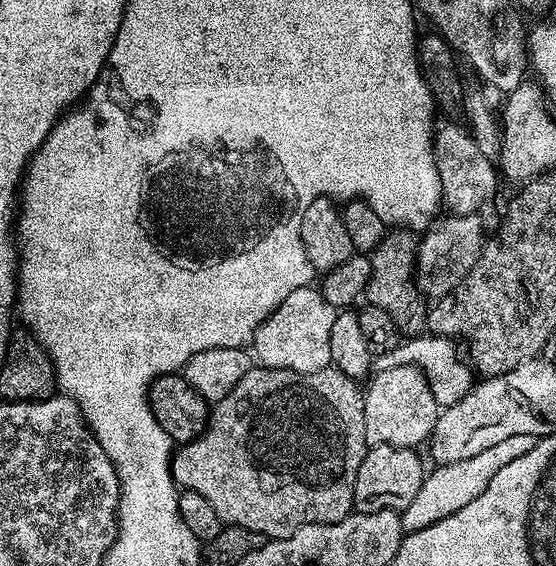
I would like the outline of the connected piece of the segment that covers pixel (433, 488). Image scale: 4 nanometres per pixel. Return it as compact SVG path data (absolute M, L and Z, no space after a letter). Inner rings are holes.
M534 436L509 437L506 441L501 441L498 445L493 445L490 449L475 454L474 457L433 466L425 474L422 489L418 489L414 501L410 501L410 505L406 505L406 509L399 512L401 528L405 532L426 529L430 525L450 517L450 513L458 513L458 509L470 505L470 501L474 501L478 497L478 493L482 493L482 489L486 489L486 485L490 485L490 479L503 466L510 465L512 461L518 461L524 453L530 453L536 447L536 441L537 438Z

